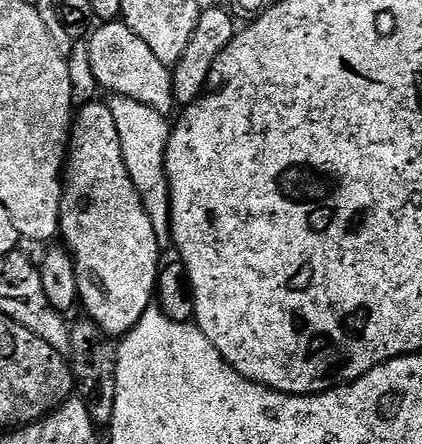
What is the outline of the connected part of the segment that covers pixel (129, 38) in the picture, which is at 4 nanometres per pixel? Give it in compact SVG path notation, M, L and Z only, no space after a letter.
M118 20L116 22L106 22L98 25L92 31L88 39L89 45L89 70L93 73L93 78L105 90L110 90L110 95L122 94L131 100L139 100L155 112L169 116L172 115L175 99L173 96L173 76L170 67L163 65L155 52L131 32L125 23Z

